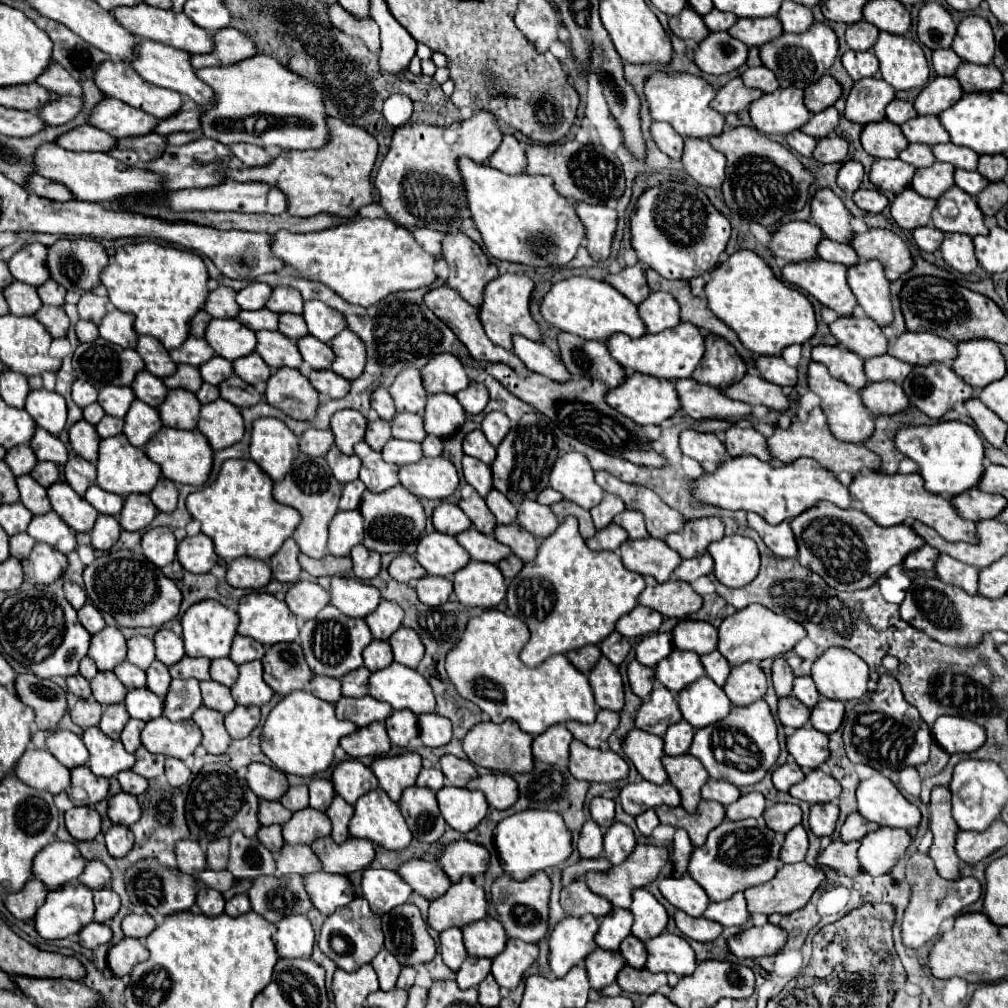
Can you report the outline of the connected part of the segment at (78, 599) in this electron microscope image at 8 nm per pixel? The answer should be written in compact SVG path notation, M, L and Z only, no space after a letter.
M65 581L63 589L65 589L65 599L67 599L75 609L81 609L81 607L87 603L87 597L85 597L83 589L81 589L77 583Z

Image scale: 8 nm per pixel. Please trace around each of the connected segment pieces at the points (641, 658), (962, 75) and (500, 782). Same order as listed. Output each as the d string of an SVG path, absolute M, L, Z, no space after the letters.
M653 633L643 637L643 641L637 645L637 661L645 667L655 667L661 659L665 659L673 651L671 633Z
M963 61L955 77L959 79L965 93L993 91L993 89L1001 89L1003 85L1001 71L997 71L997 67L993 65L975 65L975 63Z
M487 773L475 777L467 787L481 791L487 797L487 803L495 809L509 809L511 805L515 805L519 795L515 779L505 773Z

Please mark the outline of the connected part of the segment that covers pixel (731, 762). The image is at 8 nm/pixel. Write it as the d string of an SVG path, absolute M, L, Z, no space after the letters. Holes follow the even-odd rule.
M759 699L747 707L733 707L725 719L707 725L695 733L689 753L703 763L703 767L709 771L709 777L713 779L725 779L737 787L759 783L765 777L765 773L777 763L781 753L777 739L777 723L769 705L763 699ZM715 747L723 747L727 763L719 763L715 759Z

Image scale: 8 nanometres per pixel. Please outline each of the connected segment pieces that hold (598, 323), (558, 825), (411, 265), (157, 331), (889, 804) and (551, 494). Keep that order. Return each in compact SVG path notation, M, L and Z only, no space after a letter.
M569 277L555 283L541 301L541 315L553 327L573 333L583 339L605 341L613 333L627 333L629 337L645 335L645 323L637 315L637 305L625 299L615 287L591 277Z
M527 809L499 821L495 827L495 845L501 857L501 867L517 881L527 879L547 867L561 865L565 859L569 859L573 851L571 833L565 827L563 817L555 811L543 809Z
M355 219L315 233L279 231L269 245L273 255L299 277L317 279L345 301L361 307L371 307L403 289L429 287L437 277L435 257L419 247L409 229L391 219Z
M151 241L121 247L101 273L101 283L109 291L109 301L119 311L133 313L135 331L159 339L167 351L181 347L187 339L193 315L207 301L207 281L207 267L197 253L163 247Z
M875 773L859 783L857 803L859 813L867 821L875 821L881 827L911 829L921 821L919 807L907 801L893 781L881 773Z
M547 487L545 491L541 491L541 495L537 497L537 501L543 503L543 505L553 505L553 503L557 503L557 501L561 501L561 499L563 499L561 493L555 491L555 489L551 489L551 487Z

